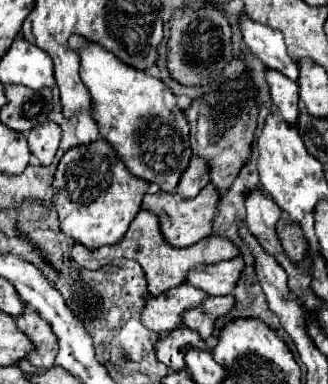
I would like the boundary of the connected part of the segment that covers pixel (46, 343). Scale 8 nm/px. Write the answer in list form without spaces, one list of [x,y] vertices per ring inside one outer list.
[[[26,306],[26,312],[18,318],[18,328],[24,330],[34,344],[34,350],[28,352],[26,360],[36,368],[52,368],[58,354],[58,342],[50,324],[42,320],[32,306]]]

